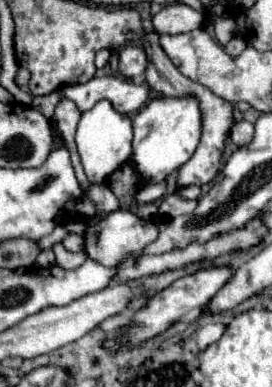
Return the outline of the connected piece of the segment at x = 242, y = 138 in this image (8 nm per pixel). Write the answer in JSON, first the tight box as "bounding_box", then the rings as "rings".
{"bounding_box":[230,121,254,147],"rings":[[[236,121],[234,127],[232,127],[232,131],[230,131],[230,137],[232,137],[232,141],[238,147],[248,145],[250,139],[252,139],[252,135],[254,135],[254,125],[248,123],[248,121]]]}

